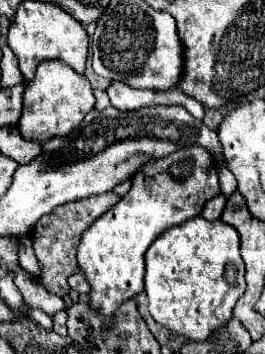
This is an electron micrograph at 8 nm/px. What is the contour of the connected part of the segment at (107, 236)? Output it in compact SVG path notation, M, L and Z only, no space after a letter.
M200 145L184 147L162 159L150 159L138 169L130 191L90 225L78 245L78 267L92 285L90 305L104 315L112 315L118 303L144 291L144 253L150 243L166 229L198 217L204 203L220 195L214 161Z

